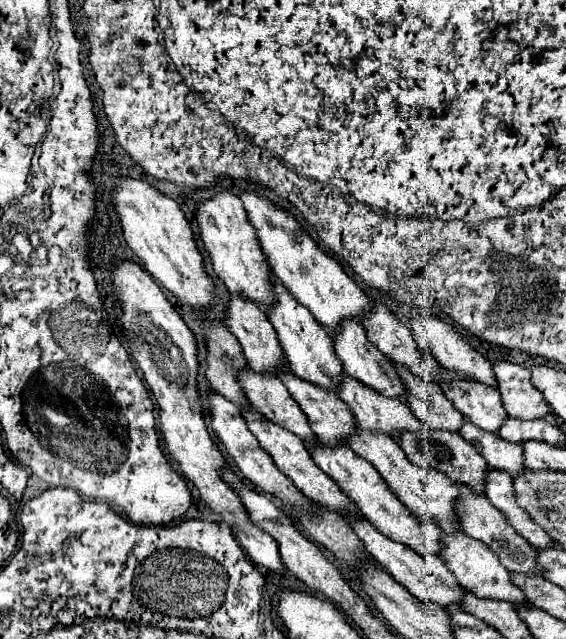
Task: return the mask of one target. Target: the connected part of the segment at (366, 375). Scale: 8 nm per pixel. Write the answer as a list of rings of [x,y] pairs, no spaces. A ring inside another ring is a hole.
[[[346,321],[342,323],[340,327],[340,333],[338,335],[332,335],[334,339],[334,345],[336,345],[336,355],[342,359],[344,363],[344,373],[358,379],[360,383],[368,385],[370,389],[378,391],[380,395],[384,397],[392,397],[392,399],[402,399],[406,395],[406,385],[404,381],[400,379],[400,375],[396,375],[396,369],[392,365],[392,361],[386,363],[386,355],[380,353],[366,337],[366,331],[360,323],[354,323],[354,321]]]

